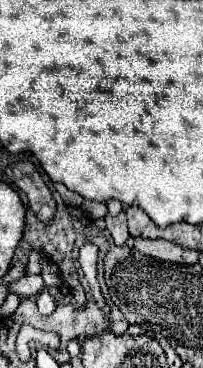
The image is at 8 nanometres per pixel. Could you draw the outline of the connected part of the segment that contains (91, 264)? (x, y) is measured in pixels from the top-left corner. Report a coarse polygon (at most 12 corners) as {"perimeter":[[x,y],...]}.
{"perimeter":[[94,243],[80,247],[80,267],[96,303],[108,317],[97,280],[98,247]]}

